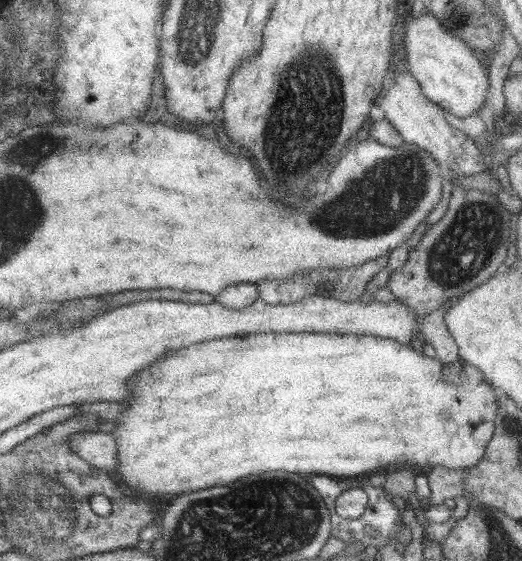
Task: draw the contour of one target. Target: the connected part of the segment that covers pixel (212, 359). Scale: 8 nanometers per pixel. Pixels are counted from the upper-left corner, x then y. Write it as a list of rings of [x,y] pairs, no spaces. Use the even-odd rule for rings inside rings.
[[[267,333],[210,340],[163,355],[158,362],[135,375],[130,384],[134,386],[132,395],[123,401],[128,407],[114,420],[116,428],[111,431],[117,441],[118,452],[116,470],[112,474],[131,490],[163,501],[168,496],[210,489],[267,470],[283,470],[302,476],[319,475],[319,472],[329,476],[359,476],[365,475],[365,472],[367,475],[375,473],[369,468],[385,468],[393,464],[409,464],[413,468],[422,468],[425,464],[432,467],[439,464],[452,469],[471,467],[483,456],[484,448],[493,434],[497,410],[497,397],[493,388],[472,364],[460,357],[455,362],[442,362],[411,346],[371,335]]]

